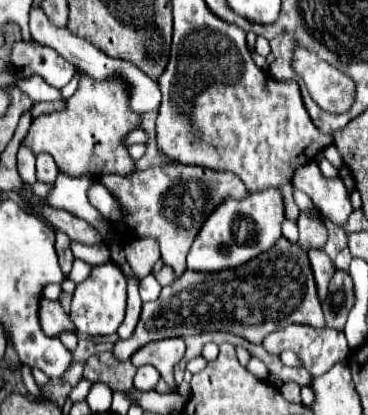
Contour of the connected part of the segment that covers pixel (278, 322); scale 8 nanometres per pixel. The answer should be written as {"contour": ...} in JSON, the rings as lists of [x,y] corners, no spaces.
{"contour":[[[280,238],[268,252],[240,268],[210,274],[186,270],[174,284],[162,288],[158,300],[142,306],[134,334],[128,340],[118,340],[114,354],[118,360],[128,360],[138,348],[154,340],[222,330],[242,336],[252,344],[262,344],[270,332],[286,324],[306,324],[320,330],[324,328],[324,316],[306,252],[298,244]]]}

